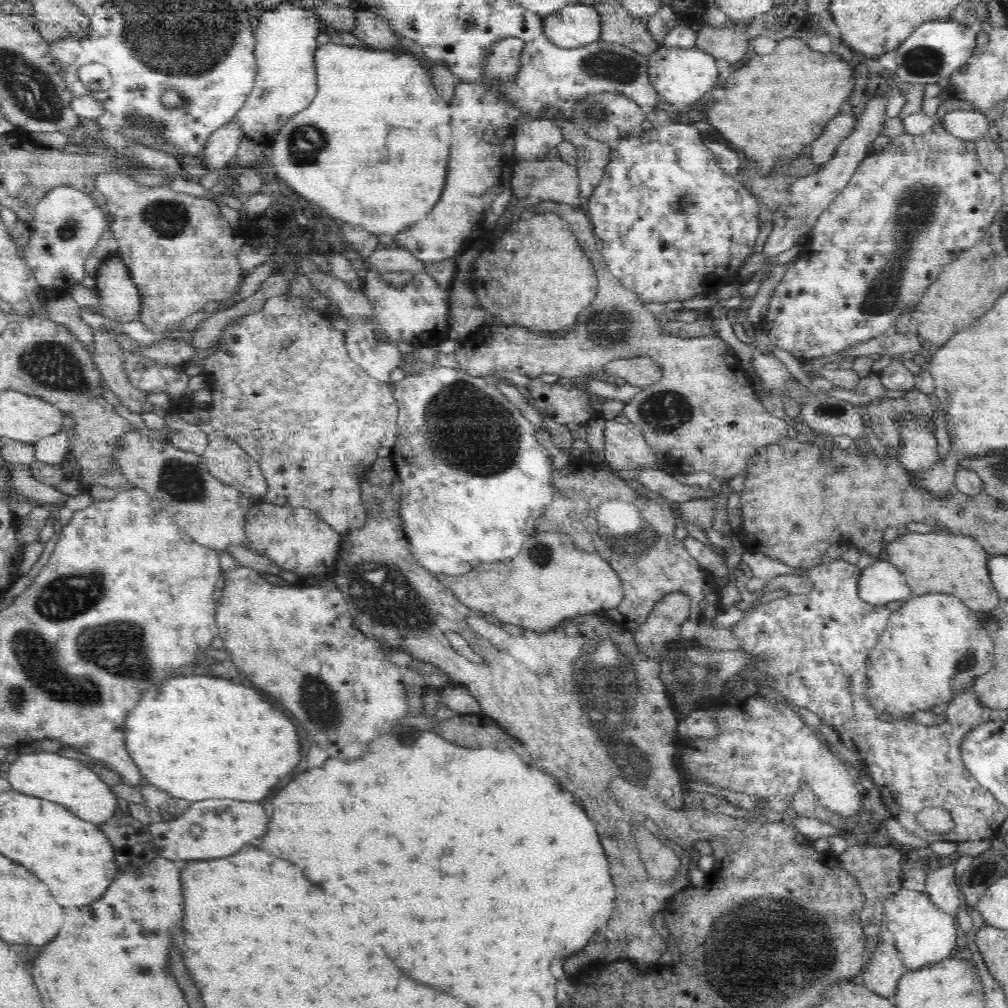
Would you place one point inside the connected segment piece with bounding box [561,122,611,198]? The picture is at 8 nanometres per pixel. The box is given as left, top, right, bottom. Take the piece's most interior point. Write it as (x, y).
(592, 156)

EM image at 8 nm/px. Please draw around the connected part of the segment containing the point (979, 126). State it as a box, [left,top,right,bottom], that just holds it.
[943,110,989,140]

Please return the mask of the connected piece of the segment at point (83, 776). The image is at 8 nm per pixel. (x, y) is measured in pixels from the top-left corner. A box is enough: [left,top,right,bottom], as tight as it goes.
[3,752,116,825]

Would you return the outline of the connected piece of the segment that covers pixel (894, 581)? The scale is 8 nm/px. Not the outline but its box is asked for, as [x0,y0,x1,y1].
[858,560,913,608]

